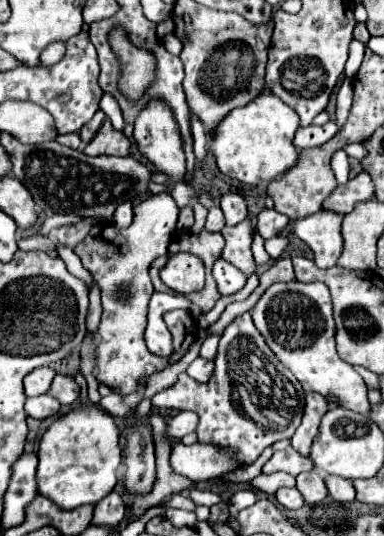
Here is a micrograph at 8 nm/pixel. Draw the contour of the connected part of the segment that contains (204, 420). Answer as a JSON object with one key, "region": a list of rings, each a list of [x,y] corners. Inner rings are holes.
{"region":[[[243,313],[235,317],[221,335],[219,351],[215,357],[215,373],[211,381],[199,383],[191,379],[187,373],[181,373],[179,381],[173,387],[151,397],[151,405],[165,409],[195,411],[199,415],[199,441],[235,447],[239,451],[239,461],[243,465],[249,465],[263,453],[265,447],[273,445],[279,439],[293,437],[297,425],[301,423],[305,393],[299,381],[295,381],[295,375],[285,365],[281,365],[281,361],[271,353],[261,333],[255,329],[251,315]],[[257,337],[261,339],[261,343],[255,343]],[[233,389],[239,389],[235,391],[239,397],[253,397],[251,405],[259,405],[261,417],[257,417],[257,421],[249,415],[243,415],[237,409],[233,401]]]}

